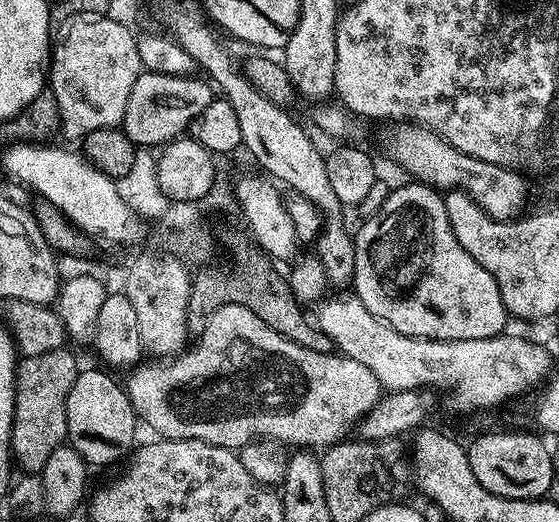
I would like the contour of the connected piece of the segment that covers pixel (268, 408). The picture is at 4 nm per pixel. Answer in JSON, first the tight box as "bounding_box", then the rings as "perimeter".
{"bounding_box":[125,302,384,451],"perimeter":[[[228,302],[225,306],[216,307],[205,319],[205,322],[206,327],[203,328],[202,335],[199,336],[198,343],[195,346],[193,343],[189,349],[165,364],[150,364],[154,366],[139,365],[131,371],[132,378],[129,381],[125,381],[126,394],[130,398],[135,415],[141,421],[143,418],[158,433],[155,435],[162,438],[200,440],[201,442],[207,442],[213,446],[223,446],[233,451],[237,451],[239,448],[247,446],[249,442],[259,438],[272,438],[274,441],[283,443],[290,448],[314,448],[310,446],[325,448],[334,445],[335,442],[343,441],[343,438],[347,435],[345,434],[346,429],[350,425],[351,429],[375,406],[378,399],[383,397],[384,387],[376,380],[376,376],[372,376],[372,372],[368,368],[364,368],[364,364],[360,364],[360,360],[348,358],[341,352],[325,354],[324,352],[314,352],[304,348],[300,344],[280,336],[280,332],[268,328],[268,324],[264,324],[264,320],[260,320],[260,316],[256,316],[256,312],[252,312],[246,306]]]}

